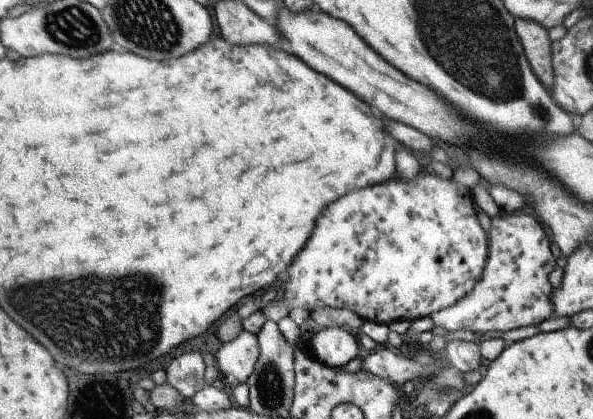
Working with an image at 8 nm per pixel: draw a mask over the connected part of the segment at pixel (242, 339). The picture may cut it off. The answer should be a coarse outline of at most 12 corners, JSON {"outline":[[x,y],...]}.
{"outline":[[242,331],[213,355],[224,384],[246,382],[258,355]]}

